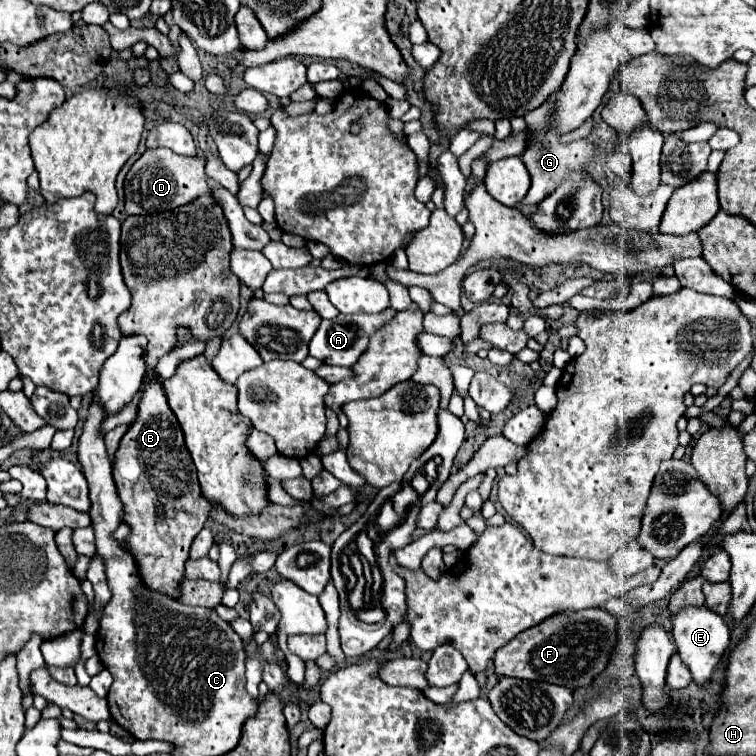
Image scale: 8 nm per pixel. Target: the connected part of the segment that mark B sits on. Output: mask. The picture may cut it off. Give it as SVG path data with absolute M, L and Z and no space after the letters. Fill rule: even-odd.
M151 378L143 384L137 418L129 426L115 454L113 478L125 506L123 522L127 522L133 530L125 548L129 548L129 552L137 558L141 578L145 578L153 590L161 590L177 598L177 582L183 578L189 546L197 532L205 526L213 504L201 496L195 464L187 452L183 430L167 404L163 382L159 378ZM131 464L137 464L133 474Z

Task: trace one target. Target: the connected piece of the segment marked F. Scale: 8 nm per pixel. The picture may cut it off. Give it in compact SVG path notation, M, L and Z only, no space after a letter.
M585 608L575 612L559 612L531 630L517 634L495 654L495 672L513 678L541 680L559 684L569 690L587 688L595 676L599 676L619 644L619 618L603 608Z

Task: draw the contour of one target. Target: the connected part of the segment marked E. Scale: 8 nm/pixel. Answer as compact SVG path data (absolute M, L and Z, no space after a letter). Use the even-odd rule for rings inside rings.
M701 606L701 608L687 608L687 610L679 612L673 618L671 634L675 638L681 660L687 664L687 668L693 674L693 682L703 688L709 682L709 676L715 672L717 664L721 662L721 656L729 648L729 626L725 624L725 620L719 614Z

